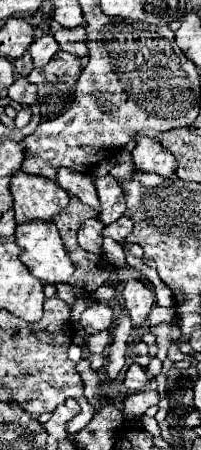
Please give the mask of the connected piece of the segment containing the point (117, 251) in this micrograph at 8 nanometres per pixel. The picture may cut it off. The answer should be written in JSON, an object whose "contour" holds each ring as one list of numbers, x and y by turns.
{"contour":[[109,237,103,239,101,256,103,256,103,260,107,260,111,266,117,266,117,268,127,264,125,254,123,254,123,246]]}

